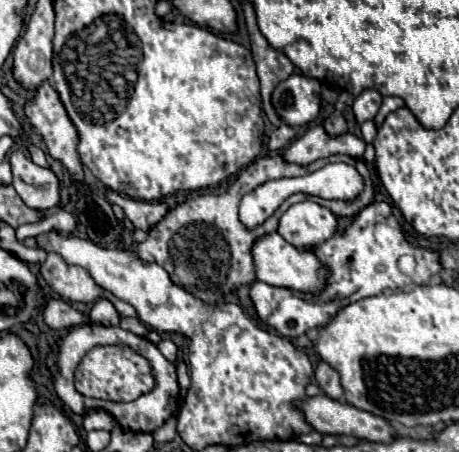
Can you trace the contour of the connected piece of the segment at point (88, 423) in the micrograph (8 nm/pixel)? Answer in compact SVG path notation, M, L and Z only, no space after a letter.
M88 410L84 414L82 426L86 432L90 432L90 430L112 430L116 426L116 420L106 410Z

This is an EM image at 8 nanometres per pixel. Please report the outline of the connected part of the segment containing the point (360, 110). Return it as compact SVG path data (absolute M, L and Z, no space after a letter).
M364 90L364 92L354 100L354 106L352 106L358 124L362 124L362 122L366 122L366 120L372 120L372 118L376 116L380 104L382 104L382 96L380 96L378 90Z

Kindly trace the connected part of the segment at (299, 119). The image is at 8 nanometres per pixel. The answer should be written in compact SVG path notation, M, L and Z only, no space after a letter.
M292 74L274 88L272 104L280 118L292 128L306 126L320 112L320 82Z

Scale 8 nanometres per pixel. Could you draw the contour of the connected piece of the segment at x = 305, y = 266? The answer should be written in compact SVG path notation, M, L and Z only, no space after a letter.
M264 234L252 244L252 262L256 278L270 286L284 286L300 292L318 292L326 286L326 266L306 250L298 250L292 244L284 242L280 234Z

